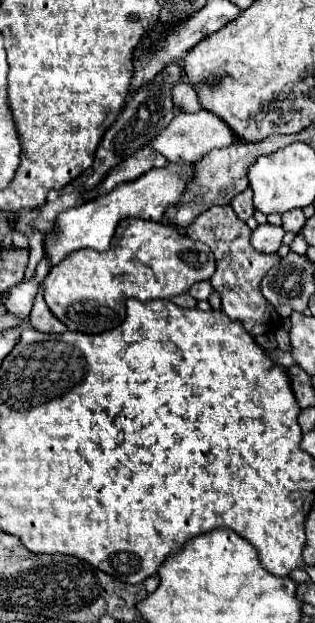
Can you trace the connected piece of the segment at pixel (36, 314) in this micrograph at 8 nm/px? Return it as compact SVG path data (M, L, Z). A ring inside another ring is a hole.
M40 284L38 290L38 294L36 294L36 298L34 298L32 312L30 312L30 324L32 324L34 328L38 328L40 332L66 332L66 330L68 330L66 324L62 324L62 322L50 312L50 308L46 306L42 284Z

